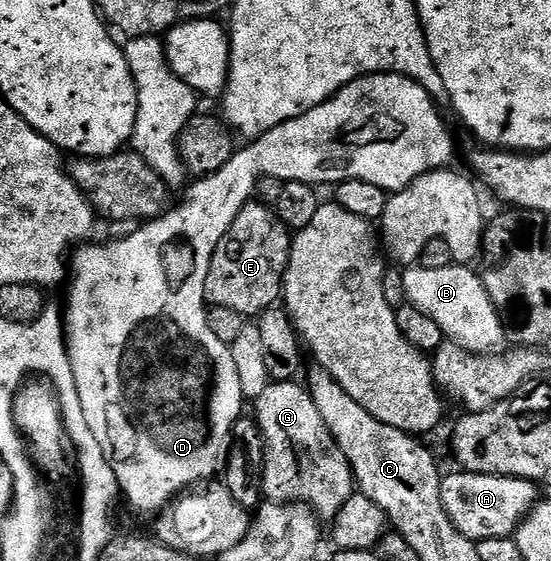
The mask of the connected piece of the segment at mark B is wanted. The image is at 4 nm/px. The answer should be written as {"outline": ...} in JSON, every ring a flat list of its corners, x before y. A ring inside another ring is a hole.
{"outline":[[415,264,403,269,404,292,409,305,428,312,436,324,440,324,443,335,449,341,460,344,473,354,493,354,503,349,502,341,507,341,508,331,504,319,492,304,484,288,481,277,474,274,469,265,422,266]]}

